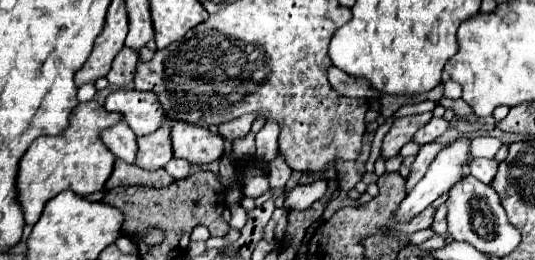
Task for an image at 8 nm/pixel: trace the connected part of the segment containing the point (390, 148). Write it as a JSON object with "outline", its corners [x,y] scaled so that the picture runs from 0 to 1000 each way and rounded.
{"outline":[[[794,431],[794,438],[772,438],[772,446],[753,446],[746,462],[735,469],[731,500],[720,515],[716,531],[716,562],[712,562],[712,608],[723,615],[723,608],[735,608],[738,592],[746,592],[746,577],[768,546],[772,515],[791,492],[802,462],[809,454],[806,431]]]}

